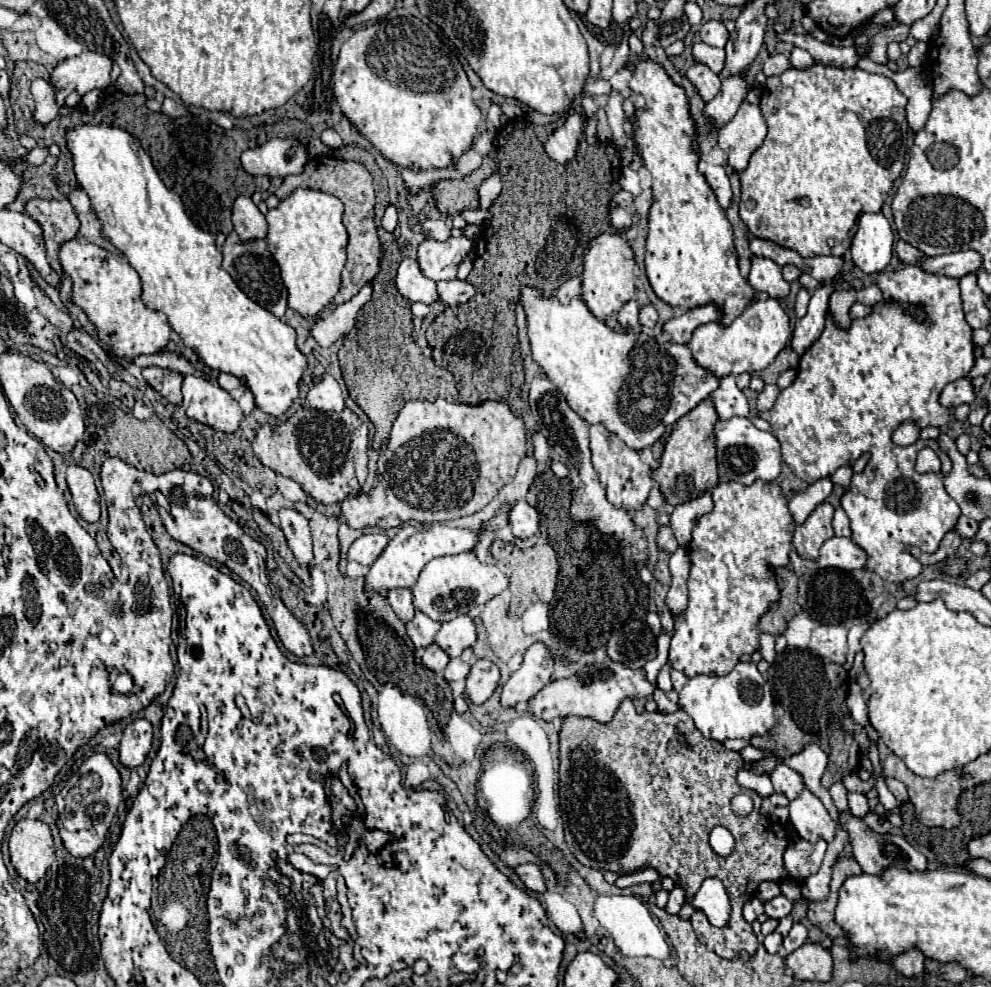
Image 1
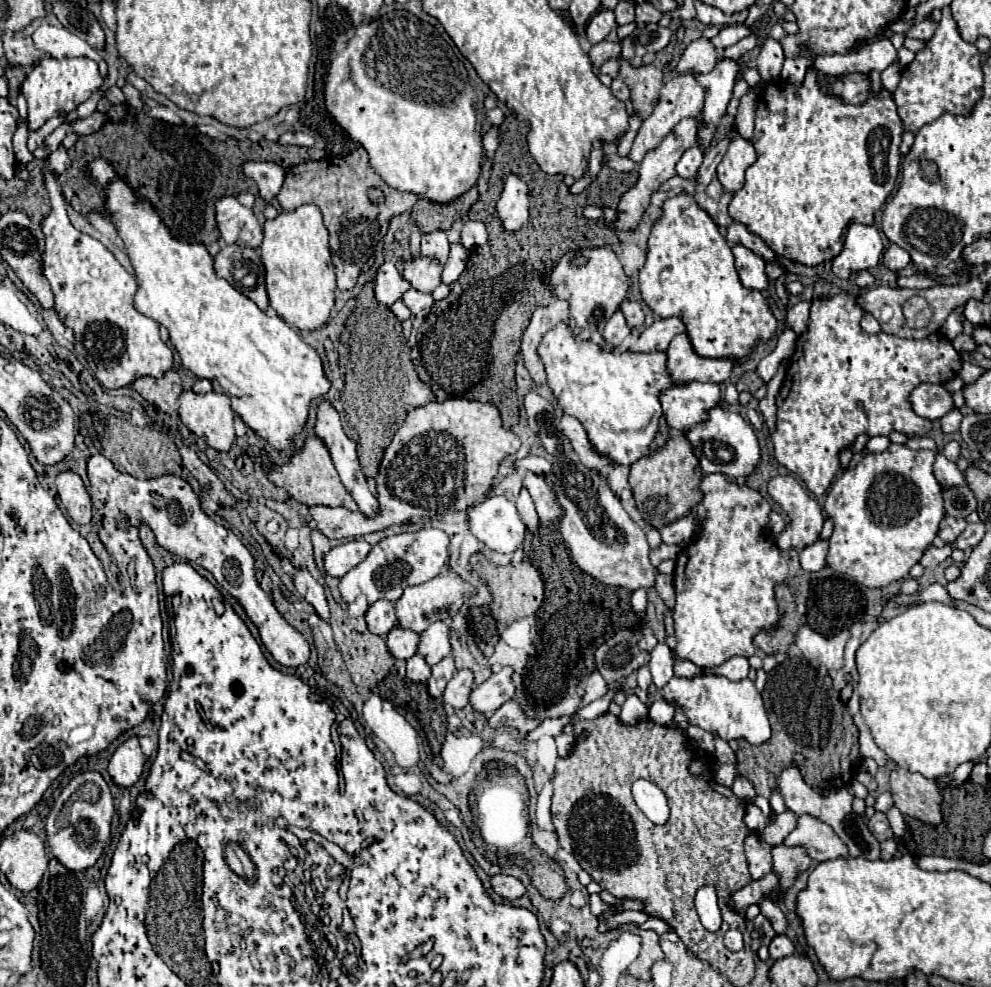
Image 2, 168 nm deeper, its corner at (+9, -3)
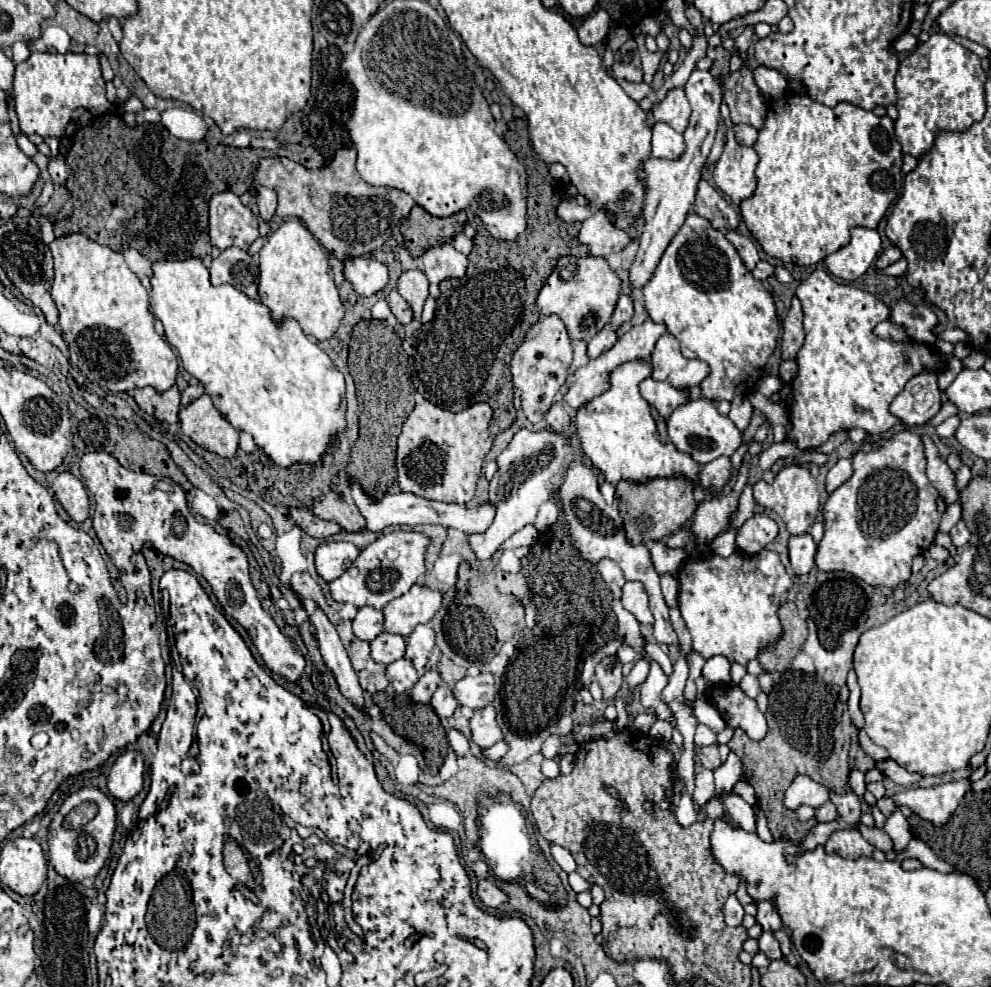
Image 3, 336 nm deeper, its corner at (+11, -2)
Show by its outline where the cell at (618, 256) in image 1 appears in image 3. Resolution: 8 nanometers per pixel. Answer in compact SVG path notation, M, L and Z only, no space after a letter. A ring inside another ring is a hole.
M564 256L558 260L554 272L540 290L538 308L546 316L556 314L566 324L568 336L572 340L588 342L610 322L620 288L622 288L620 278L604 258Z

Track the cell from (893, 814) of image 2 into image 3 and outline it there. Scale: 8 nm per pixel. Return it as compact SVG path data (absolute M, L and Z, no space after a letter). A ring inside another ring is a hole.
M896 810L892 816L888 816L886 826L884 826L884 832L892 838L896 852L906 850L906 846L908 846L908 842L910 842L910 838L912 838L908 820L902 816L900 810Z

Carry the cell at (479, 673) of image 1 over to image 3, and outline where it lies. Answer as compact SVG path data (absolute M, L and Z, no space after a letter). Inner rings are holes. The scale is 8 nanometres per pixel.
M440 686L434 692L434 696L430 700L430 706L438 714L438 718L448 718L448 716L454 714L458 702L456 702L456 698L452 698L452 690L448 690L448 686Z

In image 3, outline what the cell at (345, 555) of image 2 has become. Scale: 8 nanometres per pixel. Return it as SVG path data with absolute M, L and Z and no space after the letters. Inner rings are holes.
M326 542L316 548L316 572L326 582L336 580L358 558L360 550L350 542Z

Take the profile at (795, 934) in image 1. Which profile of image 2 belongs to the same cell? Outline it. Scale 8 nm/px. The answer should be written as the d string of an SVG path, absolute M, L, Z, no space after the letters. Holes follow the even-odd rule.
M776 935L770 943L770 957L772 959L782 959L782 957L788 957L794 953L794 945L792 941L788 939L788 935Z

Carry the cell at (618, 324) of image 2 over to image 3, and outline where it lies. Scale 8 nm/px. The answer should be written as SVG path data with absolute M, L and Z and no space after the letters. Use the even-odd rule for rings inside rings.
M606 326L602 332L598 332L590 342L588 342L588 358L590 360L594 360L594 358L598 358L600 354L604 354L604 352L608 352L612 346L614 346L614 342L618 340L618 336L616 336L616 330L612 330L612 326Z

